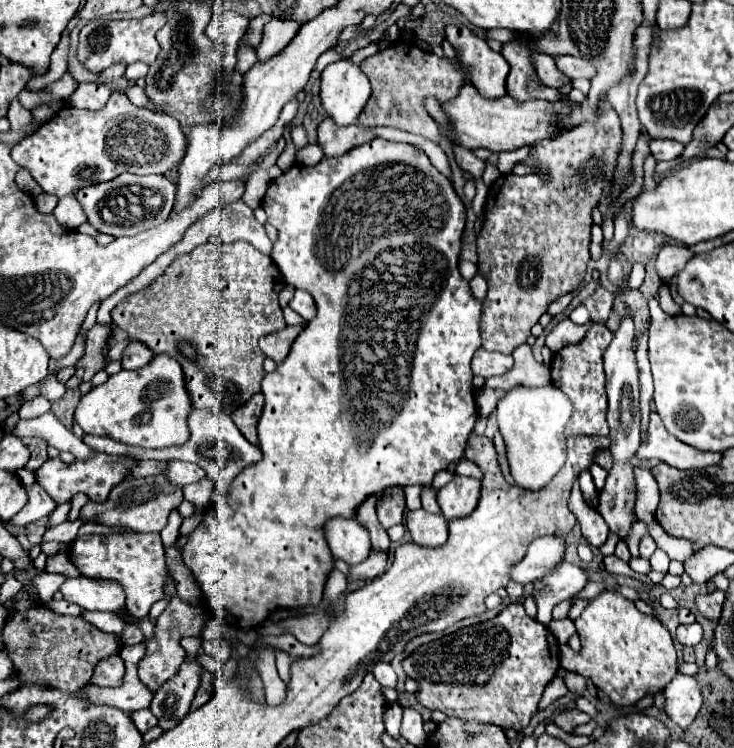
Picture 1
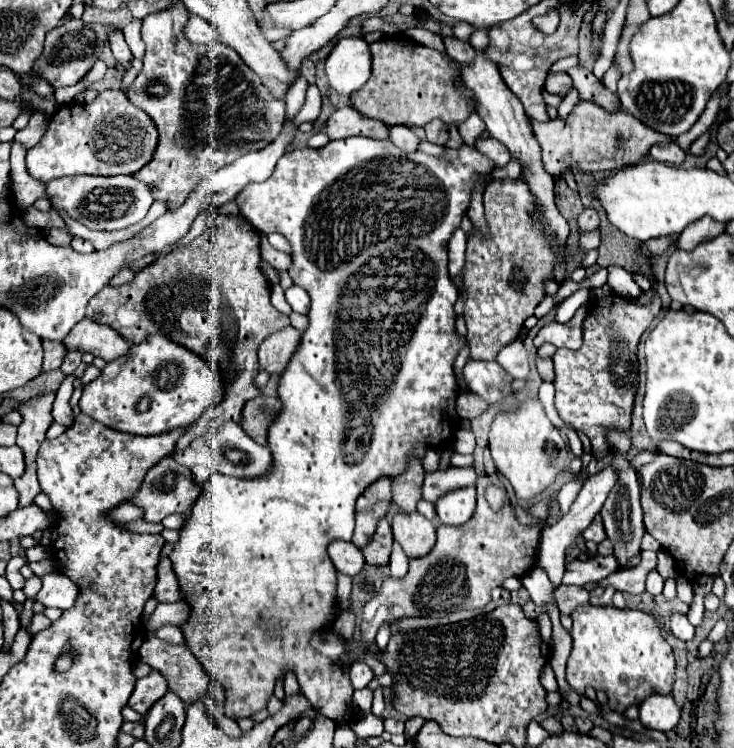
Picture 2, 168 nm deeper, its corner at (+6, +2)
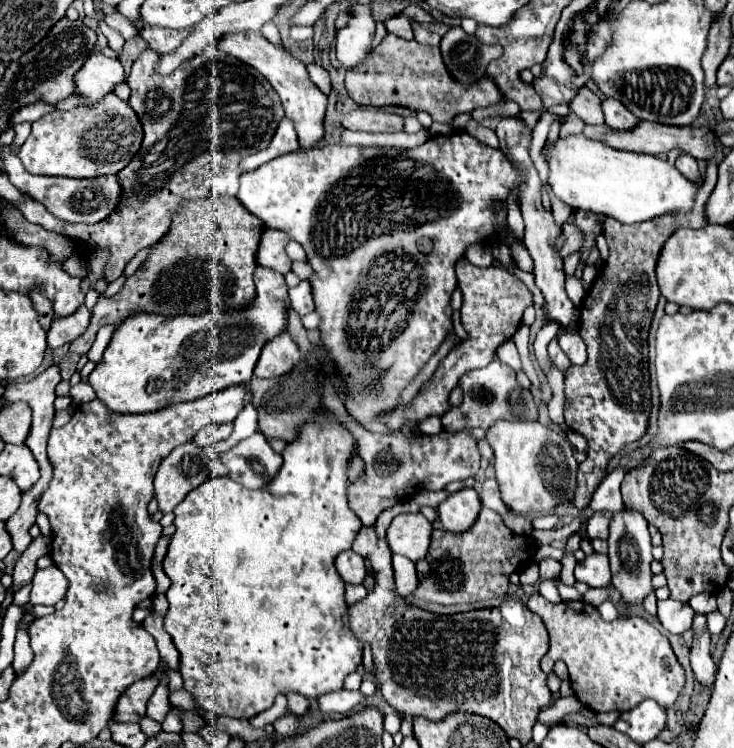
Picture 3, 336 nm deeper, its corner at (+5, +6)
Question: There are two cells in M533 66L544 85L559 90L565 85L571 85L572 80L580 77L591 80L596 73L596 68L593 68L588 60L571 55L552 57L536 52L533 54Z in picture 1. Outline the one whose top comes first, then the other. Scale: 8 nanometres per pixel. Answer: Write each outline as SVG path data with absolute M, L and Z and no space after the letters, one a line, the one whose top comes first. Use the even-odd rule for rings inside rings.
M536 52L533 54L533 66L540 81L547 87L560 90L563 86L572 84L572 80L558 69L552 55Z
M557 55L555 60L558 69L571 80L580 77L591 80L595 76L596 68L593 68L592 63L589 63L586 59L571 55Z

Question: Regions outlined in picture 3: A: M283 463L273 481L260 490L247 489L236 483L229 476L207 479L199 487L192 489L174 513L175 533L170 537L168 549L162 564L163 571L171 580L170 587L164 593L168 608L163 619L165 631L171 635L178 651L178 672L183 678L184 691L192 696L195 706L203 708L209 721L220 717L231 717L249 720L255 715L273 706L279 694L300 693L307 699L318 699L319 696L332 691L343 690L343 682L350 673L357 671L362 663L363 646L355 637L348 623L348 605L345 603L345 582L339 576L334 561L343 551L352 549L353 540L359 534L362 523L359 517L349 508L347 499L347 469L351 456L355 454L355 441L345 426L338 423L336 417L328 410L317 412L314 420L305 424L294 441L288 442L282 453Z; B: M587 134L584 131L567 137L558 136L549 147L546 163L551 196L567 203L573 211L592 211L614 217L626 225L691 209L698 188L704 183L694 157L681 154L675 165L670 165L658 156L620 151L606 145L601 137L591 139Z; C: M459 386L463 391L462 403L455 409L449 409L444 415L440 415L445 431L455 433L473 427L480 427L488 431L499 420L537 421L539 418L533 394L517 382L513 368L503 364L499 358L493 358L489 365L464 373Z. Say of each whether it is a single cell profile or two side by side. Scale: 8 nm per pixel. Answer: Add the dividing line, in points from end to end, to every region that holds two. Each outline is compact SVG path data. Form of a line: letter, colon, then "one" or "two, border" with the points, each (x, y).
A: one
B: two, border (673, 166), (686, 177), (698, 186)
C: one

